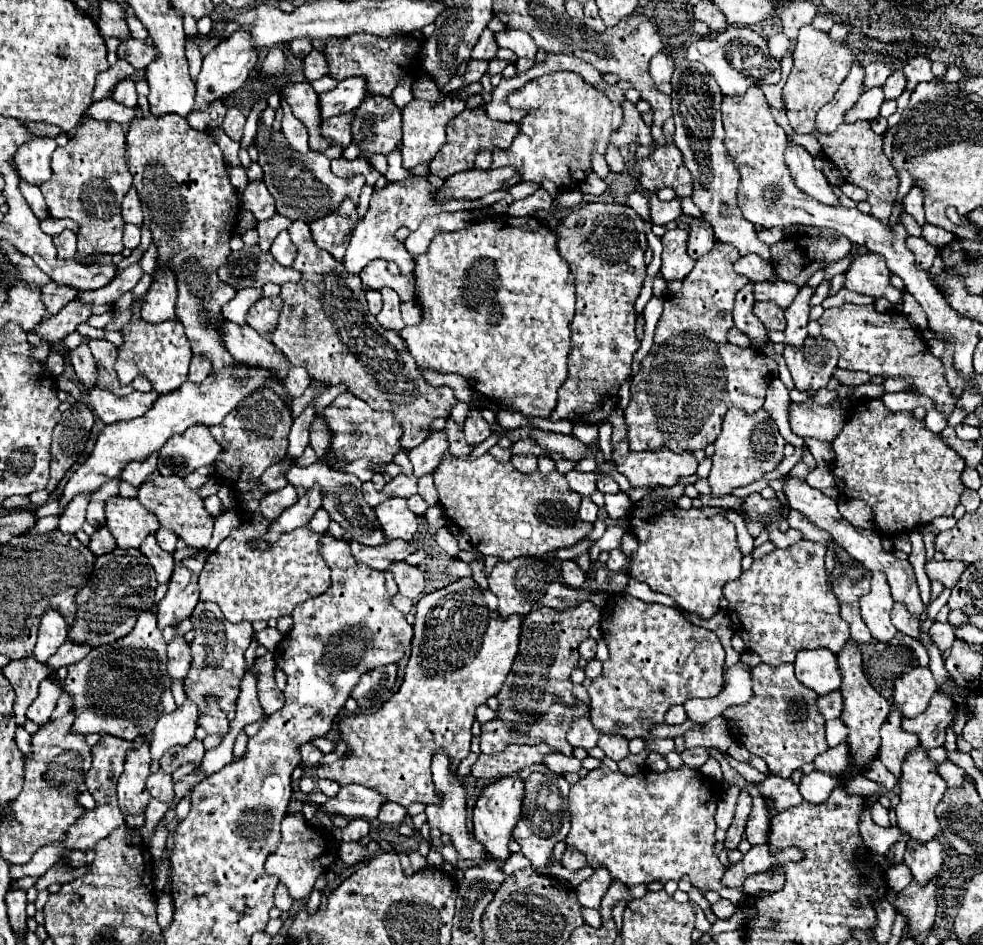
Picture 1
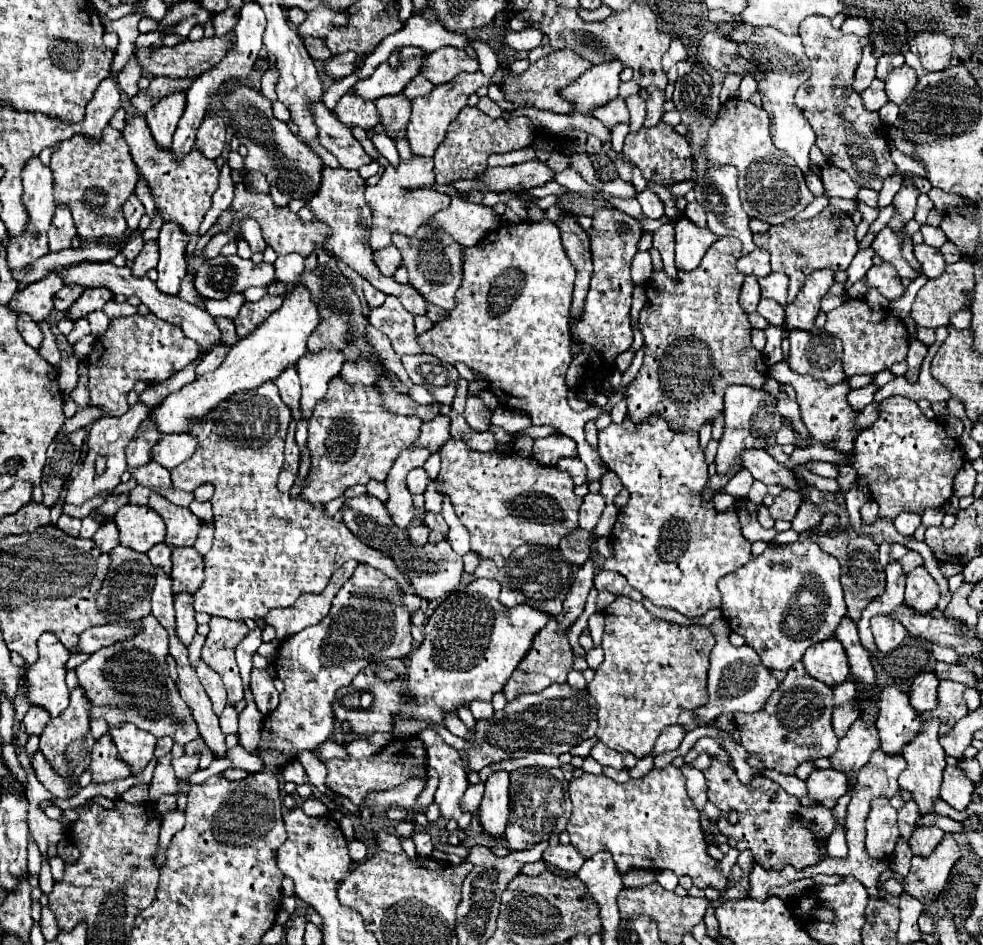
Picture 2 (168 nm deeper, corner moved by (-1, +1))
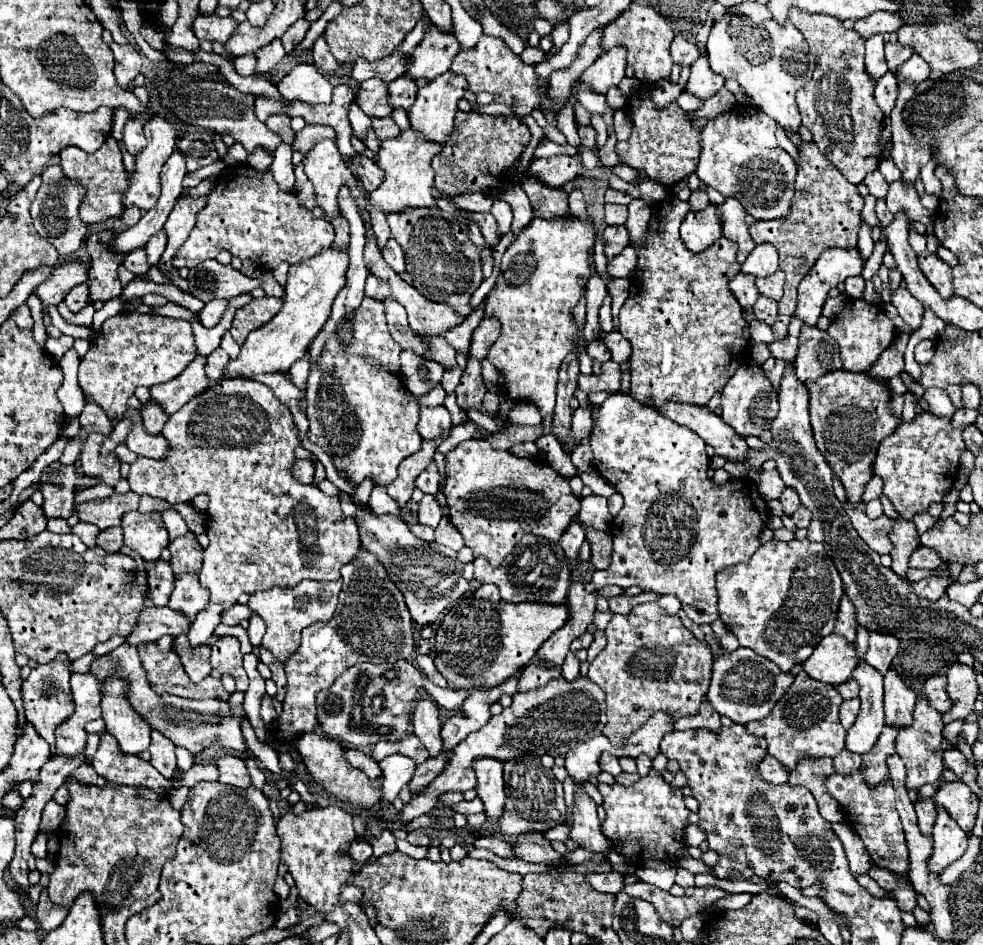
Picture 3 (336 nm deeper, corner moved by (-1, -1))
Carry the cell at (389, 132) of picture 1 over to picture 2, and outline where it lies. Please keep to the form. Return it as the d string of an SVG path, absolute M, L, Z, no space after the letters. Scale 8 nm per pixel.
M405 94L383 96L375 100L375 104L381 114L381 122L387 126L385 134L395 134L407 126L411 116L411 100Z

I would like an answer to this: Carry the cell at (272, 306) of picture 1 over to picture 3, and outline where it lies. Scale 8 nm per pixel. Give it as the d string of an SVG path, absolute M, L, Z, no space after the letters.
M263 296L263 298L255 298L249 304L241 306L235 312L233 318L233 326L231 326L231 334L237 340L237 344L243 344L247 334L259 326L263 326L265 322L269 322L279 310L281 310L281 298L273 298L273 296Z

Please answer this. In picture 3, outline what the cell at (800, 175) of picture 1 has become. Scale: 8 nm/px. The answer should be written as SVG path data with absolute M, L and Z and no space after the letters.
M727 10L727 14L711 28L707 54L711 70L725 78L735 78L753 104L775 118L785 134L799 132L801 114L795 104L795 92L811 80L815 58L809 52L805 38L791 22L779 24L775 20L765 20L761 24L753 24L747 16Z

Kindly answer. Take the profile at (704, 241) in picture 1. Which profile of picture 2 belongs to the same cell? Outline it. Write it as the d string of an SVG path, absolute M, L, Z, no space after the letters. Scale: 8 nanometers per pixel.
M689 202L689 204L687 204L685 216L687 216L693 224L697 224L697 226L701 226L701 228L707 228L707 214L703 212L703 206L699 206L697 202Z

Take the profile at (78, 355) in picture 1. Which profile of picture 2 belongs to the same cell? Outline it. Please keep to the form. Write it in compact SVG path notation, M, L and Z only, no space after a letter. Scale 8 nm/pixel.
M81 362L81 378L79 378L79 384L77 388L73 390L71 394L71 400L79 406L79 408L85 408L89 404L89 392L87 392L87 364Z

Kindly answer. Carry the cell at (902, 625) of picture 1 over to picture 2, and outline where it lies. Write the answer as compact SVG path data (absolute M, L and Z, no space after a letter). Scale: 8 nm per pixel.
M919 566L911 574L907 574L907 590L905 590L905 604L915 608L917 612L929 612L937 606L939 600L937 582L929 576L929 572Z

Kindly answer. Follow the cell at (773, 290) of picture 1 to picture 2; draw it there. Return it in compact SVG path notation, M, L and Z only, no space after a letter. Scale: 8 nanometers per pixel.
M771 272L767 278L759 278L761 296L777 300L779 304L785 304L787 300L787 276L783 272Z

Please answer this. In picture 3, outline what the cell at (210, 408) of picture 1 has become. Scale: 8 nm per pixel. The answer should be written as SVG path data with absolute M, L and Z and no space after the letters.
M331 248L323 250L315 258L293 264L289 268L289 280L285 286L283 308L261 328L253 330L245 344L241 346L241 354L231 360L225 368L225 378L251 378L255 374L265 372L287 372L297 360L303 358L313 338L325 326L337 290L345 286L345 270L349 266L347 252L335 252Z

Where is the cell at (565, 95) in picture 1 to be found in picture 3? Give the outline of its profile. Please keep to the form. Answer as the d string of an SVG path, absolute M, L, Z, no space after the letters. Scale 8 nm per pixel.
M615 48L607 54L601 54L591 68L587 68L581 74L581 80L591 90L597 90L599 94L607 94L609 88L615 88L623 76L625 76L625 50Z

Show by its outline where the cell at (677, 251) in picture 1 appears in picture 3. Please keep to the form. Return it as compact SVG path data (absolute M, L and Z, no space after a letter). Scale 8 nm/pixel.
M709 204L703 212L689 212L681 222L681 240L693 254L707 250L717 238L721 238L721 226L715 204Z

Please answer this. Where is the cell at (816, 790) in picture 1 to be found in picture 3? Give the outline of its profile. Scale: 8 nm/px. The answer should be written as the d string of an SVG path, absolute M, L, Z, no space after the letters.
M861 772L843 776L843 774L831 774L825 778L827 792L843 806L845 818L851 822L853 830L861 836L871 860L879 868L887 868L891 872L897 872L899 876L907 876L909 872L909 852L903 836L903 826L899 820L899 814L895 810L895 792L893 784L881 782L877 788L867 788L863 782Z

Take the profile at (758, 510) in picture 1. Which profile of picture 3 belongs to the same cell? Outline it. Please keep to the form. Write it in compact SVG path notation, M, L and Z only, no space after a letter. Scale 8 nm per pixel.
M787 488L783 494L781 494L781 498L779 498L779 502L781 502L781 506L783 506L783 512L787 514L787 516L791 516L799 506L801 506L801 502L799 502L799 496L795 494L795 490L791 490L791 488Z

